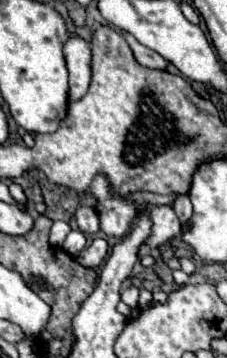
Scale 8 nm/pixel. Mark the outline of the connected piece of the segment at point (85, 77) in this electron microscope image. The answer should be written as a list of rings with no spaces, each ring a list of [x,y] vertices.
[[[70,36],[70,40],[64,46],[64,56],[66,56],[66,66],[70,74],[70,92],[68,98],[70,102],[82,98],[90,86],[92,80],[92,48],[90,42],[86,42],[80,36]]]

